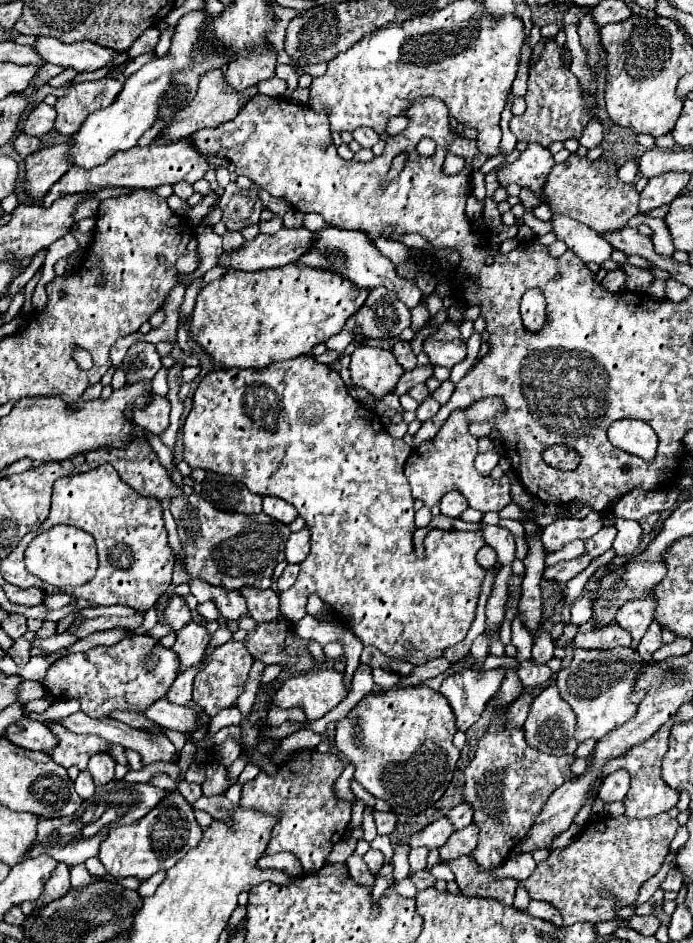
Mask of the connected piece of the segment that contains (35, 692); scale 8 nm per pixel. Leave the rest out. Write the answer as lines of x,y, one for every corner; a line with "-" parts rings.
22,680
18,684
18,702
26,704
26,702
32,702
32,700
38,700
42,696
46,696
46,690
42,688
42,684
36,684
34,680

